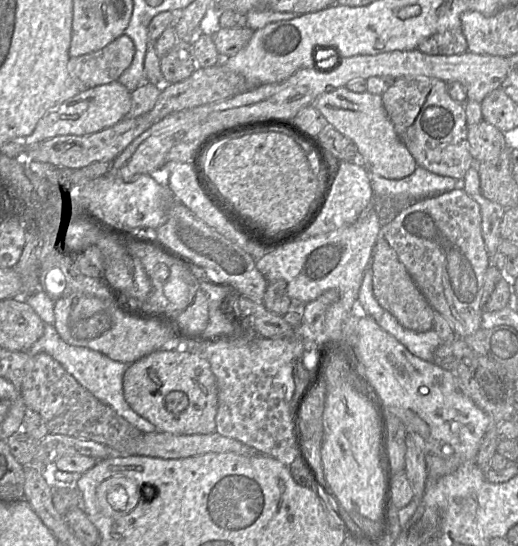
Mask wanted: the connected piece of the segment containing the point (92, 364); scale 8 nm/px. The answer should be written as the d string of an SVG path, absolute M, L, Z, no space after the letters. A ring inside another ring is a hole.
M40 289L39 291L28 295L24 298L24 301L33 308L33 310L45 323L43 335L33 344L30 350L27 351L30 355L35 355L41 352L49 354L57 362L59 362L81 386L93 394L98 400L110 406L118 415L126 419L139 431L142 433L153 433L157 431L156 427L152 423L138 415L125 400L123 392L123 377L124 373L131 364L114 361L106 355L86 347L67 344L60 337L54 326L55 301L44 289Z

